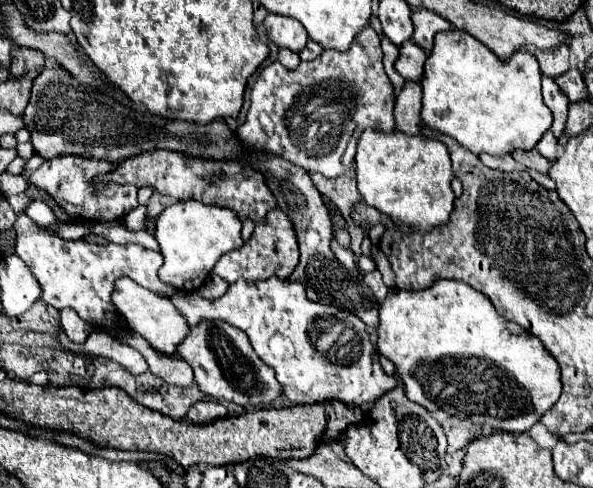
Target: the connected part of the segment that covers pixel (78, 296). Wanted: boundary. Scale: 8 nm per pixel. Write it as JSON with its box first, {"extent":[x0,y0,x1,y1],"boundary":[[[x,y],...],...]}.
{"extent":[16,213,174,333],"boundary":[[[24,213],[20,215],[20,221],[18,221],[18,227],[16,227],[16,233],[20,235],[16,239],[16,255],[30,267],[30,271],[34,273],[34,277],[38,279],[40,287],[42,287],[42,295],[40,295],[40,301],[44,305],[52,305],[54,309],[64,309],[64,307],[72,307],[84,321],[90,321],[92,325],[96,327],[102,327],[102,329],[112,329],[114,333],[124,333],[128,327],[124,323],[120,323],[116,319],[116,309],[110,301],[110,293],[114,289],[114,281],[122,275],[128,275],[130,279],[134,279],[138,285],[146,287],[146,289],[152,289],[154,293],[160,293],[160,295],[168,295],[172,297],[174,295],[174,289],[164,285],[160,279],[158,279],[158,269],[162,265],[162,255],[158,251],[148,251],[140,245],[106,245],[106,247],[98,247],[98,245],[90,245],[90,243],[84,243],[84,241],[62,241],[60,237],[48,233],[48,231],[42,231],[34,225],[34,221],[30,221]]]}

